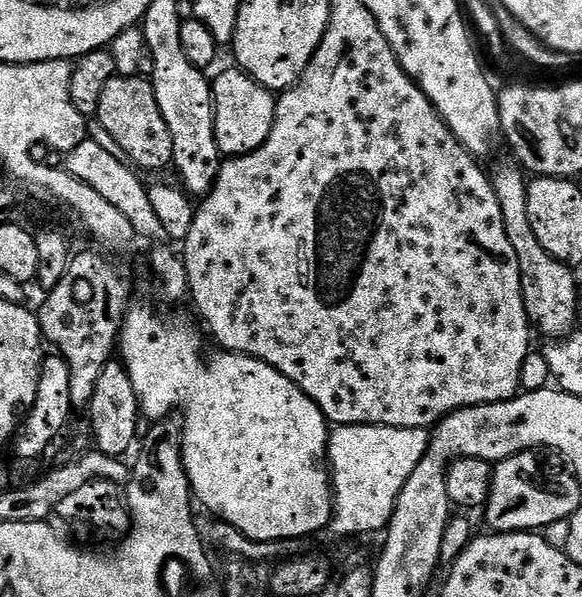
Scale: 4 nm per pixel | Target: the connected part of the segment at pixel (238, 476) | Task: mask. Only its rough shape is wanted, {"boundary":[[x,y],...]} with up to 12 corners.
{"boundary":[[130,304],[142,414],[185,412],[205,511],[286,543],[334,517],[330,422],[287,375]]}

